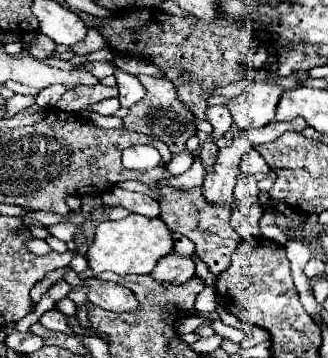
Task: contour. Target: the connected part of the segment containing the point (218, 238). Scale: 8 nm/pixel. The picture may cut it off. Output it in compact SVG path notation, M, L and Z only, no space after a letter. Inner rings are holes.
M160 188L164 192L164 200L160 200L160 218L168 224L172 232L180 232L188 236L196 244L198 258L208 266L212 274L220 274L230 266L230 256L236 250L240 236L230 228L230 208L228 206L208 206L202 196L202 188L194 190L174 190Z

